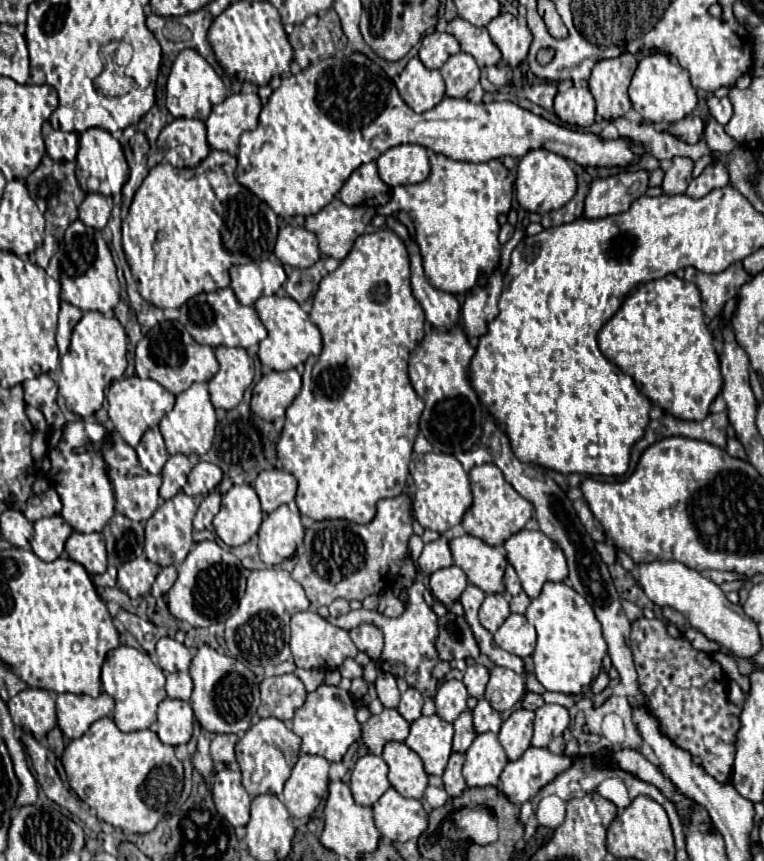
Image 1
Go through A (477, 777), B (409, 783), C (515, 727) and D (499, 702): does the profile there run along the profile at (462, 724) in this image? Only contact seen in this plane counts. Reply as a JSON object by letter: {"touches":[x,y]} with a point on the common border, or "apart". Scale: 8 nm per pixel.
{"A":{"touches":[471,743]},"B":"apart","C":"apart","D":"apart"}

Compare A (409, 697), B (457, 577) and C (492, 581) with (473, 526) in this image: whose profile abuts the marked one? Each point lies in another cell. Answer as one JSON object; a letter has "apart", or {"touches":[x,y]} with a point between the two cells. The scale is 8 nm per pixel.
{"A":"apart","B":"apart","C":{"touches":[482,540]}}

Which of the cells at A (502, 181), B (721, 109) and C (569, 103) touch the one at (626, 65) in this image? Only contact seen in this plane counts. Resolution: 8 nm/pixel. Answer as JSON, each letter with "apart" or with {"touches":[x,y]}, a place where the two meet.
{"A":"apart","B":"apart","C":{"touches":[592,97]}}

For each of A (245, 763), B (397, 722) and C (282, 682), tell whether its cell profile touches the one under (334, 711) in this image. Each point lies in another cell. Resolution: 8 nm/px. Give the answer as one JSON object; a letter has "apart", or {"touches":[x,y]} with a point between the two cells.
{"A":{"touches":[296,735]},"B":{"touches":[360,732]},"C":{"touches":[298,707]}}

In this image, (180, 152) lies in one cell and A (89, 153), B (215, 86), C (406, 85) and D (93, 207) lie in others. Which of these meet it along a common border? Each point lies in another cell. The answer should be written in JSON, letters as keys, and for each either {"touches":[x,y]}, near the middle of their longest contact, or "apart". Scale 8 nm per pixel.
{"A":"apart","B":{"touches":[188,118]},"C":"apart","D":"apart"}

